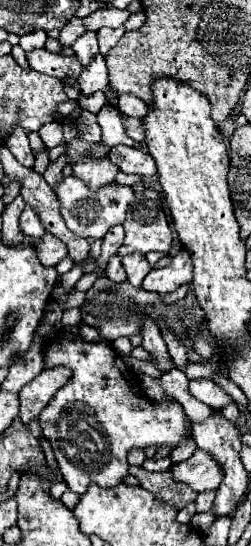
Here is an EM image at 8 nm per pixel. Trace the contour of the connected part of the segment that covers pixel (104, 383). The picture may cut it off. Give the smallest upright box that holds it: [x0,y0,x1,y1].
[39,334,185,494]

